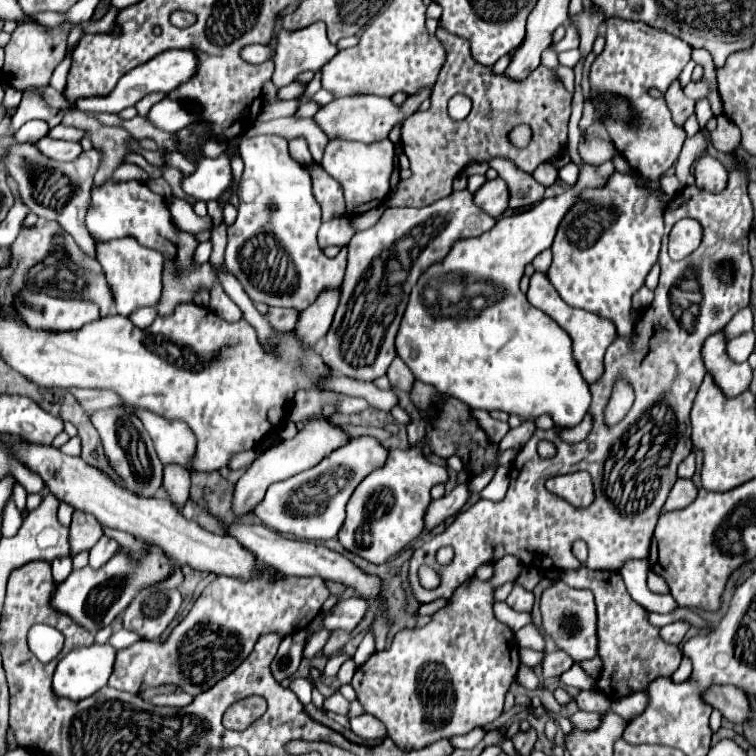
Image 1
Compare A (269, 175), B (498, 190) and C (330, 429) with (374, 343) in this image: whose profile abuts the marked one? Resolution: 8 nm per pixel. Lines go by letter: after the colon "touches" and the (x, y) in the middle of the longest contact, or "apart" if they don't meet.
A: touches (346, 266)
B: touches (482, 209)
C: apart

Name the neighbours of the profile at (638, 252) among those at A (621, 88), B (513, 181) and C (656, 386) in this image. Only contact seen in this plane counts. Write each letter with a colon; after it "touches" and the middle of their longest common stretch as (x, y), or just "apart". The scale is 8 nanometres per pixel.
A: touches (651, 178)
B: apart
C: touches (664, 233)

